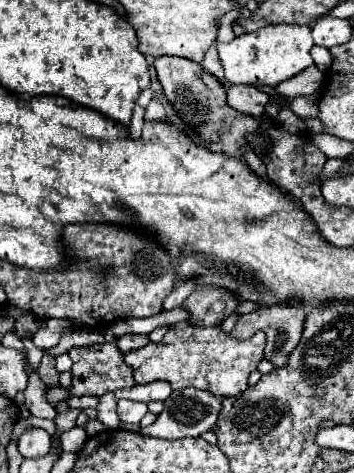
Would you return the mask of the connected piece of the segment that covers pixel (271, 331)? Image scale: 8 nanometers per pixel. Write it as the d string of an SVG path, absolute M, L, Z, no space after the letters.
M279 303L279 305L261 307L261 309L247 313L247 315L241 315L241 319L237 321L231 335L237 339L249 339L253 333L263 331L267 335L265 359L271 361L275 367L285 367L289 361L289 355L293 353L293 349L297 347L297 343L301 339L305 315L307 315L307 311L305 311L305 305L301 305L301 303Z

